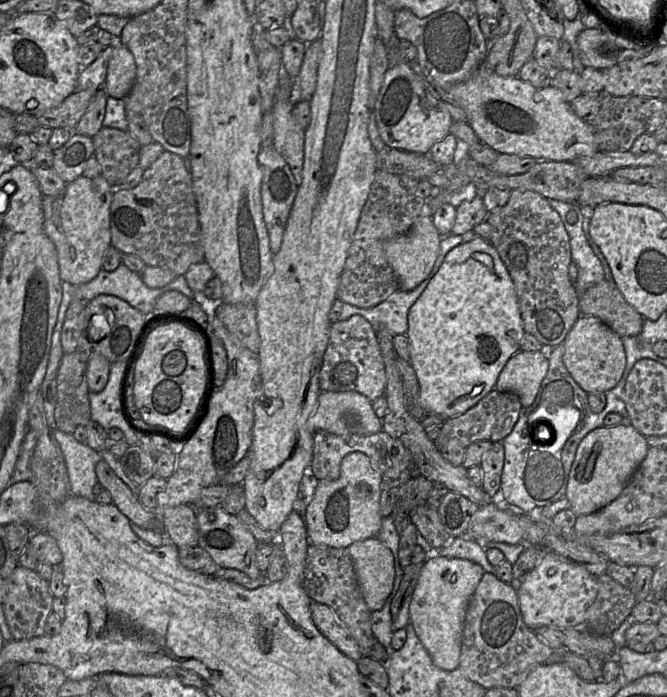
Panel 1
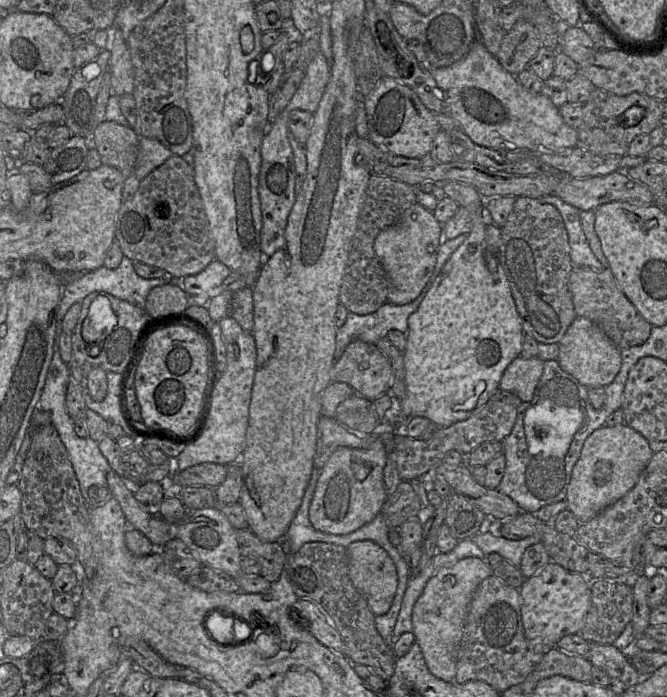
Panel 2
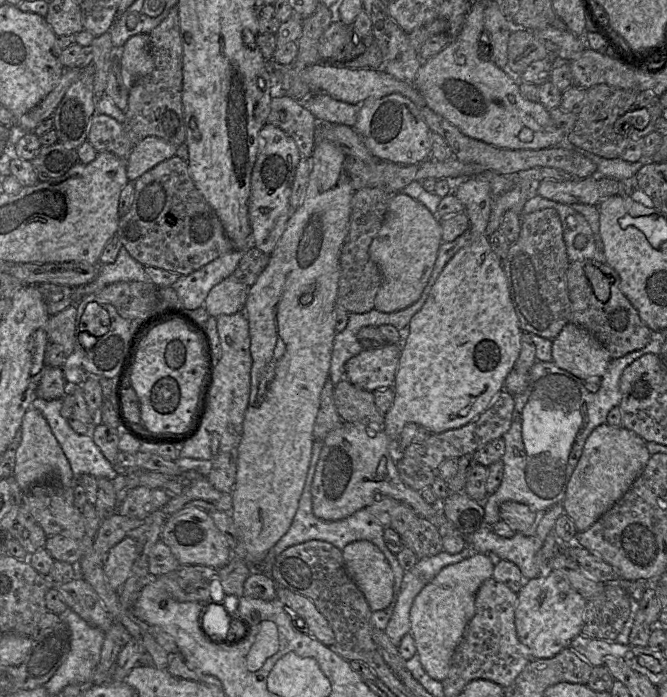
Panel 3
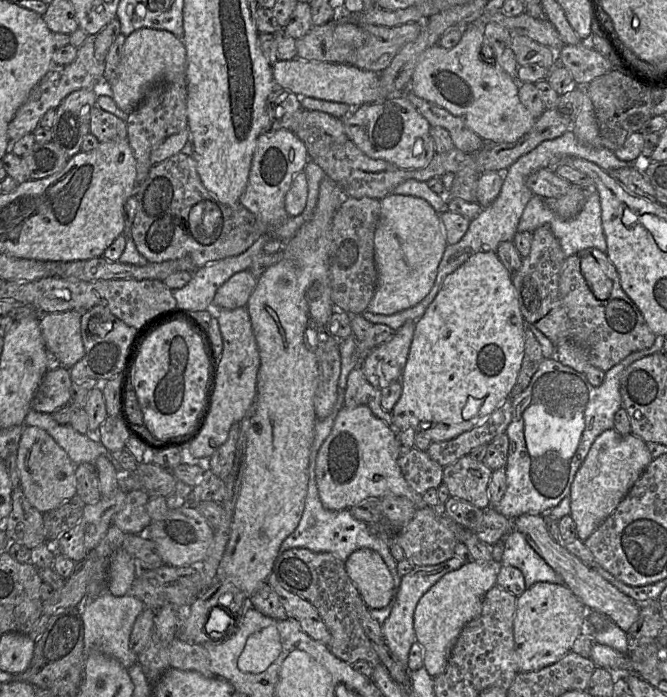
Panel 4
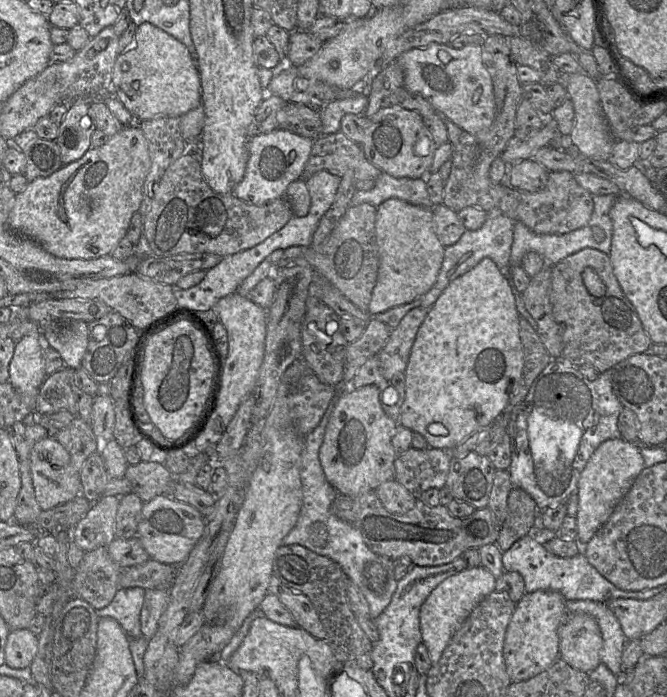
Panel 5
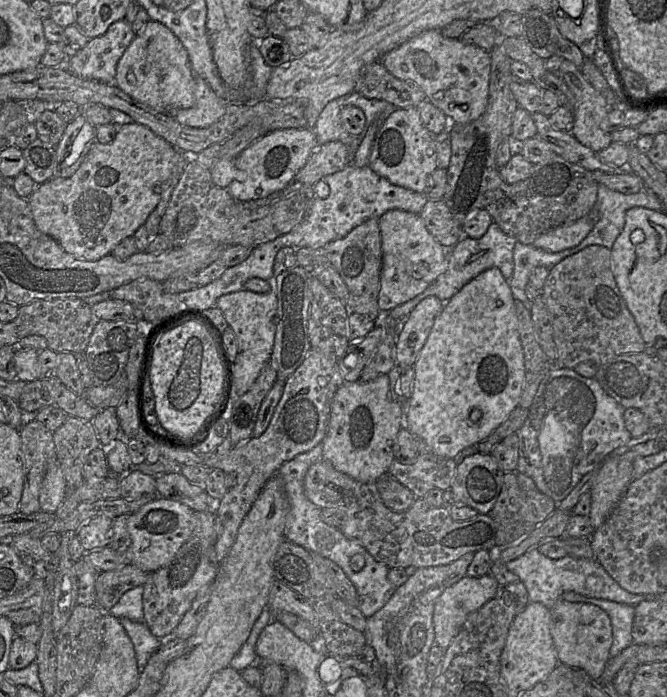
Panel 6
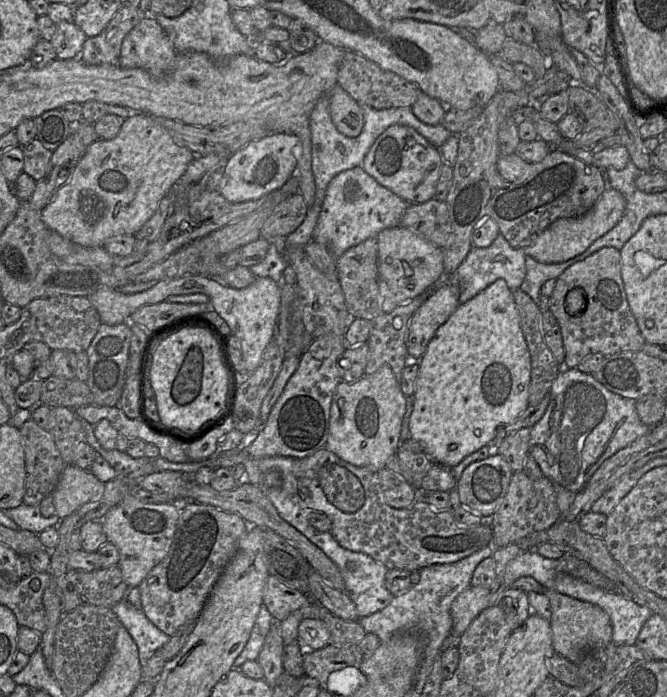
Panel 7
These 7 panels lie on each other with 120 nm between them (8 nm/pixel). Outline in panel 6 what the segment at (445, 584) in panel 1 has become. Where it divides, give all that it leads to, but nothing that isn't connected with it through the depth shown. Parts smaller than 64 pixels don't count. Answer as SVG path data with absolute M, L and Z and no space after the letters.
M490 573L481 577L462 578L438 597L434 606L434 644L447 650L467 617L491 600L498 582Z

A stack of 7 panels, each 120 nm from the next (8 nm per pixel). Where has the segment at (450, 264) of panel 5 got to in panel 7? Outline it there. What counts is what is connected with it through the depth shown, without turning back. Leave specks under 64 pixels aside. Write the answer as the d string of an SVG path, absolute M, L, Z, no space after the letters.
M499 233L490 246L486 248L473 246L464 261L446 281L453 282L459 287L459 304L467 302L497 279L504 279L510 290L515 291L519 289L526 275L525 257L523 248L512 247Z

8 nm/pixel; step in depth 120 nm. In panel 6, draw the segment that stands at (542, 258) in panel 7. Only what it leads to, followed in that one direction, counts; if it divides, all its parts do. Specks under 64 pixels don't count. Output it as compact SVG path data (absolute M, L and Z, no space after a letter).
M593 211L580 220L568 225L558 227L537 238L533 246L549 252L560 252L579 245L592 231L597 221Z

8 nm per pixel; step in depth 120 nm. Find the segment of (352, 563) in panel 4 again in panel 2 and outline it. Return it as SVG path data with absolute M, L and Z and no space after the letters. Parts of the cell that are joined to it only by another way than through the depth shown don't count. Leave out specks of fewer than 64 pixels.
M370 540L350 543L346 547L346 554L348 576L353 586L365 597L375 616L385 614L392 604L397 588L397 571L393 561L383 548Z

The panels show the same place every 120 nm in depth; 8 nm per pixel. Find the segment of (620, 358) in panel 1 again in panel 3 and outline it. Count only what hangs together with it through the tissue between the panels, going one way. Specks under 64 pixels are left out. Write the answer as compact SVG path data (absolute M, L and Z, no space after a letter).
M567 323L552 341L554 364L586 381L590 377L603 377L611 357L597 338L583 327Z

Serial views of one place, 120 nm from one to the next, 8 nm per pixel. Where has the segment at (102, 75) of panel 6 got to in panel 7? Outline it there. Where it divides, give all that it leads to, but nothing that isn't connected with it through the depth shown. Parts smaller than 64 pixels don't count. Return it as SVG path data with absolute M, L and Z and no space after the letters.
M123 5L99 35L86 39L78 58L88 65L119 64L125 36L143 17L139 8Z

